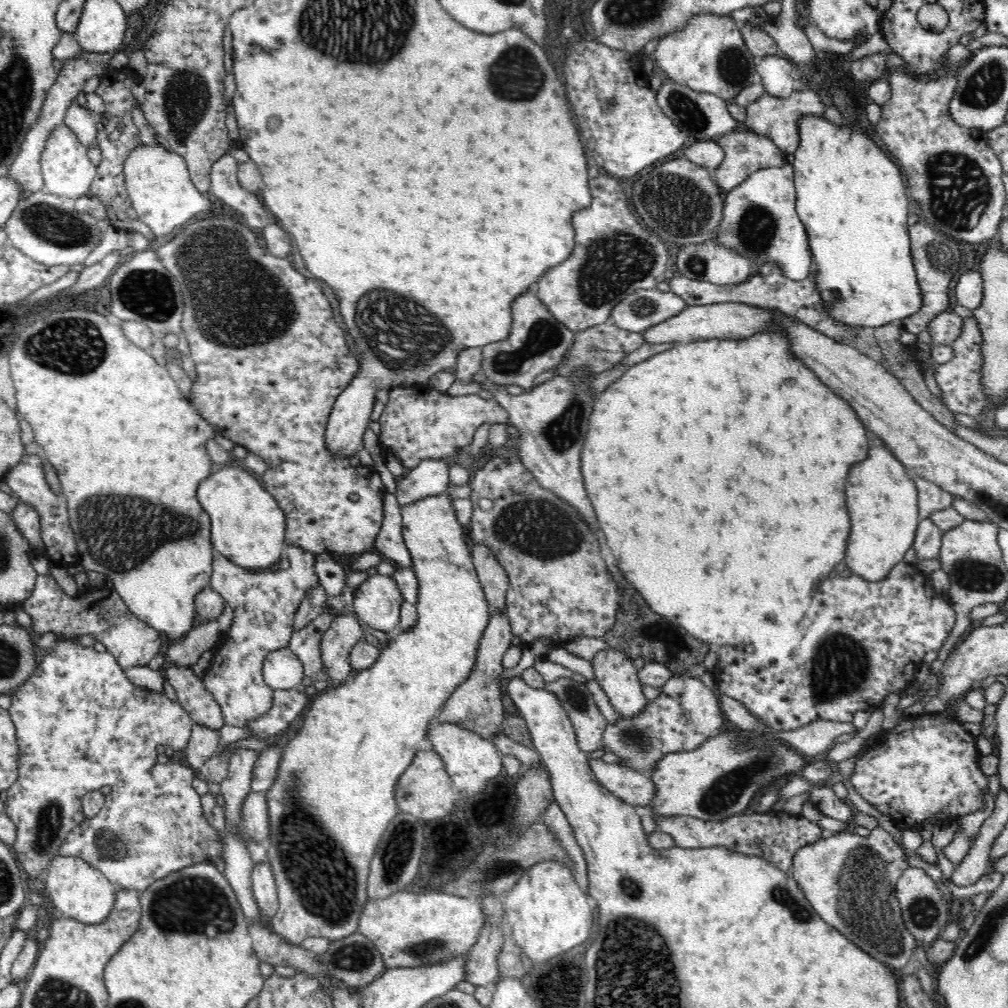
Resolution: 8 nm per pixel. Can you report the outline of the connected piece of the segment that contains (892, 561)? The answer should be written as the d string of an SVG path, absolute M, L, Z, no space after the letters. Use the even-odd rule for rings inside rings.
M876 442L869 447L866 460L850 470L846 484L846 512L850 515L850 536L844 556L848 573L870 582L886 578L910 550L920 519L918 488L912 483L912 473L898 461L886 443Z

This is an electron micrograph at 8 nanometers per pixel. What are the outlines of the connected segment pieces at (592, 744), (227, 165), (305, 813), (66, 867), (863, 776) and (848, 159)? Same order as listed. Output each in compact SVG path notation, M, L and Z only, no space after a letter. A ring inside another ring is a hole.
M562 677L552 684L545 682L544 688L562 701L572 721L578 746L590 754L604 749L602 732L606 730L607 720L594 703L588 687L574 678Z
M229 154L214 160L212 170L210 170L210 196L218 208L222 204L228 212L236 215L244 225L262 230L276 218L265 208L257 194L247 191L240 185L240 181L238 181L238 164L238 161Z
M447 494L436 497L429 497L401 508L402 514L402 534L405 545L411 554L412 569L416 573L419 582L419 593L417 598L417 621L414 626L403 630L396 638L389 640L386 645L380 646L378 660L373 666L366 670L358 671L354 678L343 684L329 686L326 690L320 692L315 700L310 704L310 709L306 712L302 728L294 738L289 739L287 745L283 748L282 756L279 762L276 778L272 786L266 790L266 802L268 807L269 820L269 839L267 841L268 861L271 867L276 887L278 891L278 913L272 918L272 930L283 936L290 944L300 945L306 938L320 937L327 938L329 941L336 941L350 934L357 932L360 916L367 904L366 880L368 880L368 866L370 860L378 848L378 842L382 834L386 832L390 818L396 814L396 799L394 799L394 790L398 784L398 778L406 772L410 766L414 754L427 745L426 730L428 726L436 719L436 714L444 708L448 698L456 692L458 686L466 681L470 676L474 664L476 664L476 651L479 643L486 630L486 624L490 620L490 610L486 593L479 581L470 548L464 539L464 528L458 522L457 516ZM380 812L384 812L384 820L380 820Z
M58 854L52 861L46 878L46 894L54 904L56 914L68 919L74 919L86 925L104 923L115 908L117 886L102 875L102 872L90 866L83 859Z
M947 712L925 714L920 717L902 715L902 722L891 731L881 732L876 740L881 747L861 756L851 776L855 791L867 800L878 812L883 812L900 829L920 829L928 818L935 816L958 819L984 810L982 794L988 791L988 777L979 767L981 757L976 747L976 737L966 731L954 717Z
M802 116L798 118L798 150L794 153L794 184L796 189L795 209L802 224L807 230L810 250L815 265L815 285L821 294L824 306L830 318L847 324L848 326L858 326L859 328L876 328L884 324L898 325L902 327L904 318L914 316L922 306L922 291L916 278L916 269L912 261L912 249L910 249L910 233L908 233L908 195L906 194L906 184L902 180L902 174L896 161L894 161L884 147L871 133L862 133L856 125L837 126L830 123L824 116Z

